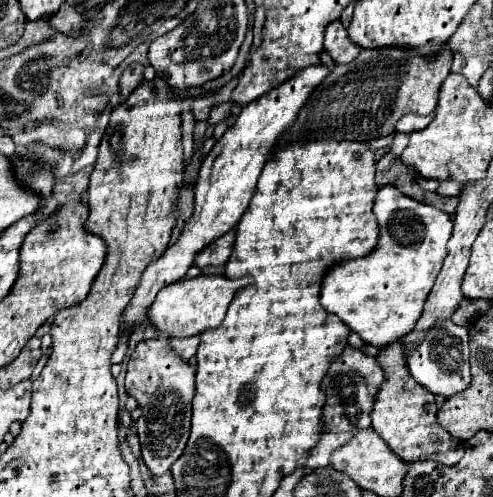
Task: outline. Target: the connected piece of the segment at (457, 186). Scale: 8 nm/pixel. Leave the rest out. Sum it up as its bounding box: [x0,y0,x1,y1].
[436,180,462,196]

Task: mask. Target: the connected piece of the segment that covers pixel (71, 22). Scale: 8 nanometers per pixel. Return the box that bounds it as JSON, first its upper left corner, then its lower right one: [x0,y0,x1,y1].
[48,4,84,34]

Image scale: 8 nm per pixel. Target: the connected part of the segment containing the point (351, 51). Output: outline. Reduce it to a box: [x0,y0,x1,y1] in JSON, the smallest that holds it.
[324,20,360,64]

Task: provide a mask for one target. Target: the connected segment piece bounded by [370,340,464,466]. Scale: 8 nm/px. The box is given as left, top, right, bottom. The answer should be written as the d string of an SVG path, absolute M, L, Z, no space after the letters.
M396 340L388 346L382 346L380 354L376 356L376 362L384 370L384 382L374 398L374 408L370 414L372 428L384 438L384 442L402 460L408 460L408 462L434 460L446 466L454 466L464 454L464 444L462 440L454 438L450 432L438 426L436 422L438 406L434 402L434 396L410 376L410 370L406 368L402 342Z

